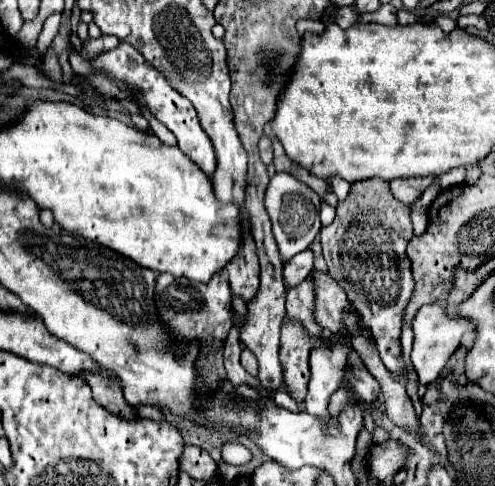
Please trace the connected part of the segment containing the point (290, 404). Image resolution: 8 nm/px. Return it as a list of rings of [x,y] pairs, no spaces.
[[[279,389],[273,393],[273,400],[281,407],[284,407],[292,412],[299,412],[299,407],[295,400],[283,389]]]

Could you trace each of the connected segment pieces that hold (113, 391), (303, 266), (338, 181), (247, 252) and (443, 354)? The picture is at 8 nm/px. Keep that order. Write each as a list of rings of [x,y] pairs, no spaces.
[[[88,375],[86,381],[88,381],[94,401],[98,401],[98,405],[102,405],[106,411],[116,413],[124,419],[136,419],[134,411],[130,409],[130,405],[122,397],[122,389],[118,387],[118,381],[110,381],[100,375]]]
[[[310,249],[298,253],[290,261],[284,263],[284,283],[286,287],[294,287],[304,281],[314,269],[314,253]]]
[[[330,177],[330,179],[326,179],[326,183],[328,183],[328,185],[330,185],[330,189],[336,193],[336,197],[338,197],[338,199],[344,199],[344,197],[348,195],[350,183],[348,183],[348,181],[344,181],[342,177]]]
[[[248,231],[244,233],[244,245],[236,261],[230,263],[226,271],[230,275],[232,295],[250,303],[256,297],[260,287],[260,265],[256,261],[256,245]]]
[[[440,299],[436,301],[436,305],[424,305],[414,321],[412,321],[412,329],[414,329],[414,347],[412,347],[412,363],[414,363],[414,369],[420,377],[420,383],[428,385],[432,381],[438,379],[440,371],[444,369],[444,365],[448,363],[450,355],[460,347],[460,339],[462,335],[472,329],[470,321],[464,321],[464,319],[452,319],[448,317],[446,313],[446,299]]]

